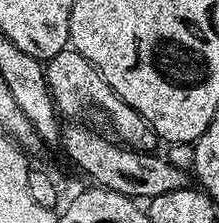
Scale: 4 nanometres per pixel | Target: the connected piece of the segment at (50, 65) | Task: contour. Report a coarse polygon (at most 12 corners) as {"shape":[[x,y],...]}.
{"shape":[[75,48],[46,61],[47,90],[64,117],[100,108],[137,152],[161,141]]}

